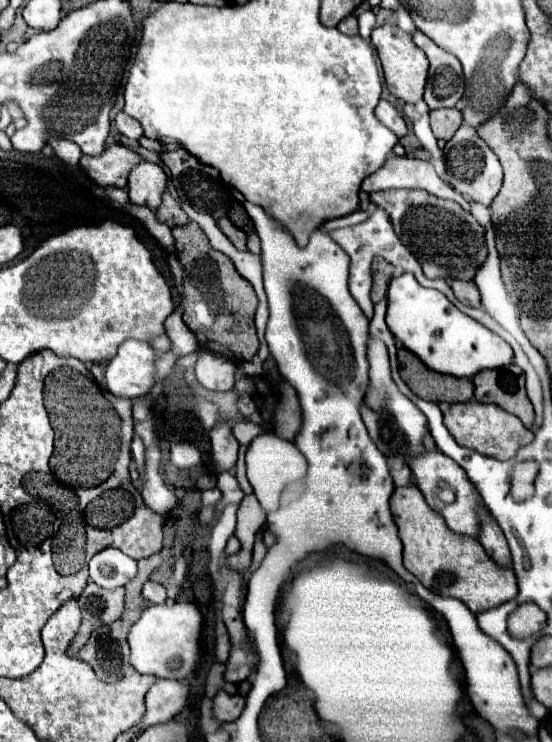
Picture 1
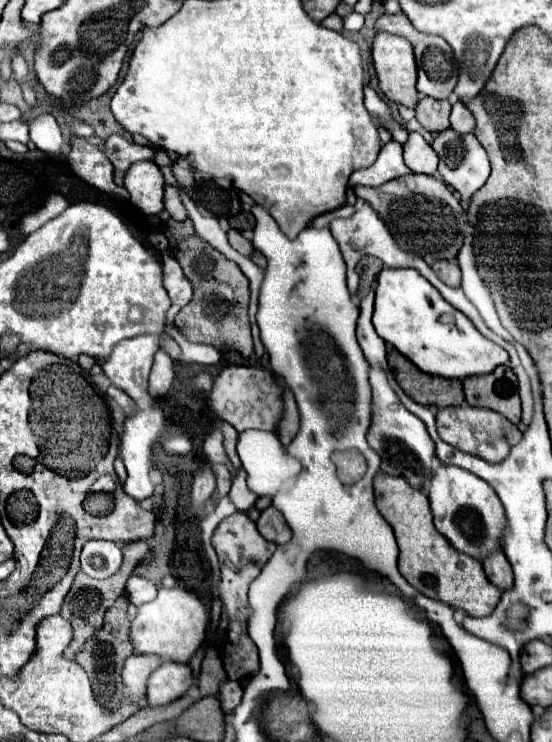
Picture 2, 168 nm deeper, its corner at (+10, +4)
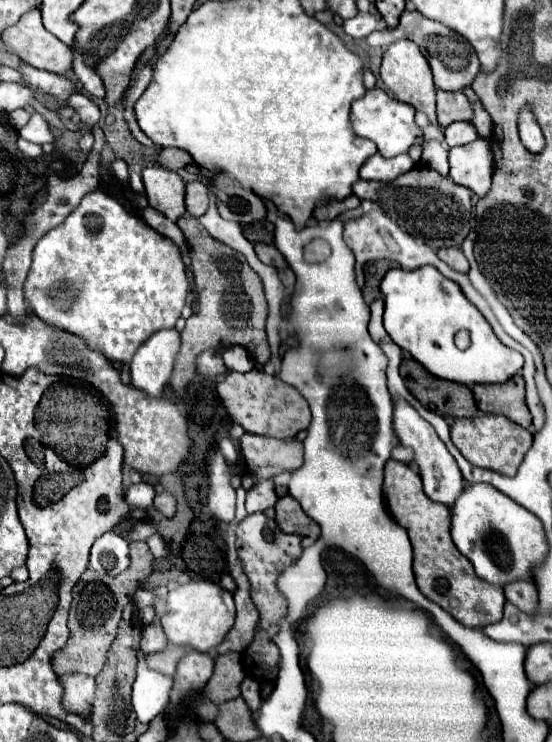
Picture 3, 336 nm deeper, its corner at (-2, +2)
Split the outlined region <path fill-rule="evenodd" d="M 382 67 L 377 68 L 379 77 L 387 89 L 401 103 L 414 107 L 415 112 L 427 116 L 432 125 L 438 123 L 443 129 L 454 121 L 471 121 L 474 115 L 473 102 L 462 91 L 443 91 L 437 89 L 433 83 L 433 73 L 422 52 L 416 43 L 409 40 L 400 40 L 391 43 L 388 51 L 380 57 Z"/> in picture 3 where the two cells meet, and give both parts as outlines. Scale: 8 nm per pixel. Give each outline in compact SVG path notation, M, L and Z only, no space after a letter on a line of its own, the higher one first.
M400 40L391 43L388 51L380 57L382 67L377 68L379 77L386 85L387 89L401 103L414 107L415 112L421 112L427 116L427 120L432 125L438 123L437 120L437 88L433 83L433 73L422 52L416 43L409 40Z
M437 89L437 120L443 129L454 121L471 121L473 115L473 102L462 91Z

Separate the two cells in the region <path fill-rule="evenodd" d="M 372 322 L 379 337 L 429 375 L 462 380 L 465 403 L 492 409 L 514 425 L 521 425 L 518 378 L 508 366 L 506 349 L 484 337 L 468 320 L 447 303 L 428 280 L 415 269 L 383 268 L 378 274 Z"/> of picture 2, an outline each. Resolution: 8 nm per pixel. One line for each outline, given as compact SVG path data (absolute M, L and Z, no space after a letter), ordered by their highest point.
M383 268L374 288L374 330L420 371L446 379L464 380L492 373L499 365L509 364L506 349L484 337L468 317L452 308L415 269Z
M499 365L492 373L466 377L462 383L468 406L492 409L514 425L521 425L518 378L510 366Z

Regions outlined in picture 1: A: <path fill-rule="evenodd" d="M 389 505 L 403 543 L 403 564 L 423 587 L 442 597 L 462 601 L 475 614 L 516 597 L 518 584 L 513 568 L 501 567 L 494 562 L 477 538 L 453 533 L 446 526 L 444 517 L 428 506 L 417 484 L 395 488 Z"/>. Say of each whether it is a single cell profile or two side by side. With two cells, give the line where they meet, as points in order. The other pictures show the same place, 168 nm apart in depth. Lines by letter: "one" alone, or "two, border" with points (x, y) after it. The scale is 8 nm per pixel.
A: one

